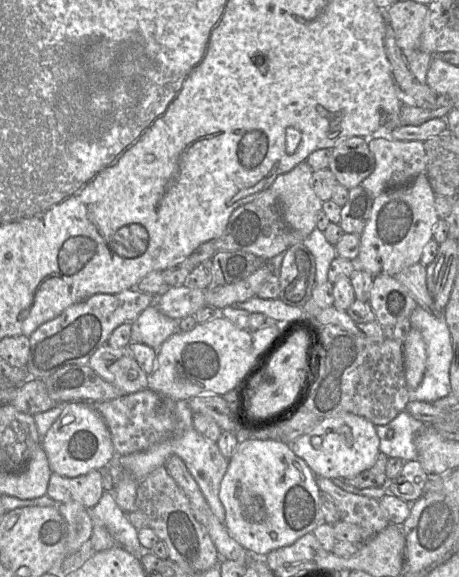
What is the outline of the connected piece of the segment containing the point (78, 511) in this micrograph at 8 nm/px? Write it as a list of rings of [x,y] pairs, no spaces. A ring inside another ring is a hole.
[[[78,502],[59,503],[58,510],[67,522],[66,556],[68,556],[79,551],[81,546],[90,539],[93,521],[89,515],[89,509]]]

